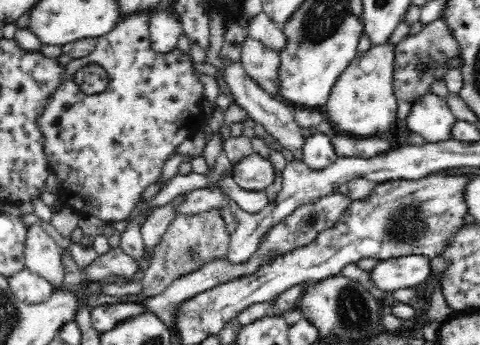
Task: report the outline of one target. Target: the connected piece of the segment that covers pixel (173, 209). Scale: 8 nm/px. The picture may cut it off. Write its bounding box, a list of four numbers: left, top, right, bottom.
[140,193,188,250]

